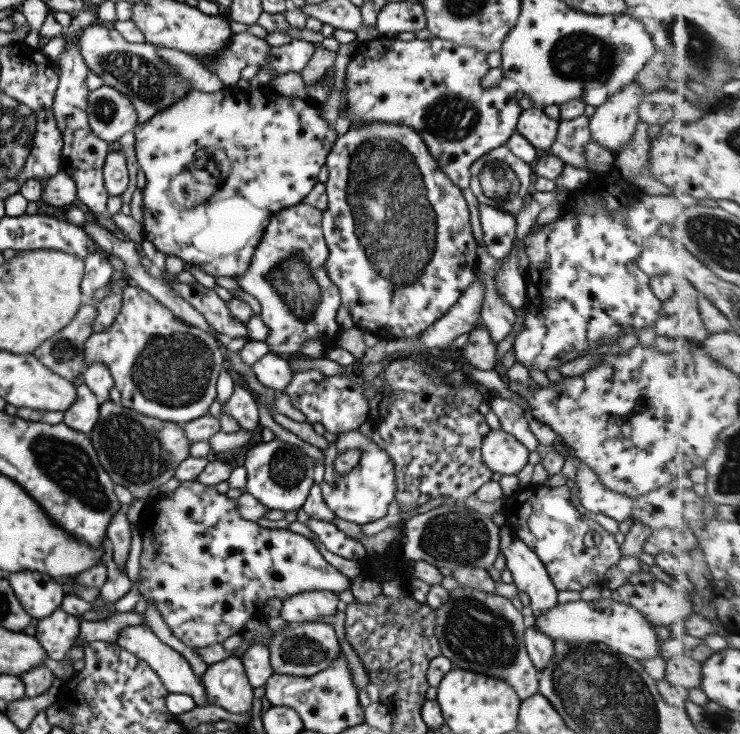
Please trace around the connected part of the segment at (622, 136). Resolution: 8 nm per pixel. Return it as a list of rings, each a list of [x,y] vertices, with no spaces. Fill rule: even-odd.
[[[632,81],[609,96],[603,104],[596,106],[588,118],[590,140],[614,156],[621,146],[624,147],[631,140],[635,132],[641,95],[643,90],[637,82]]]

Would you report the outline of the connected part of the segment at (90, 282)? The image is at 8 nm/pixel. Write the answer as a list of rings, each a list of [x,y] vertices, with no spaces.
[[[101,250],[87,256],[82,262],[84,263],[84,273],[79,285],[80,294],[84,301],[95,304],[95,301],[91,300],[93,292],[109,283],[115,274],[113,274],[110,264],[102,256]]]

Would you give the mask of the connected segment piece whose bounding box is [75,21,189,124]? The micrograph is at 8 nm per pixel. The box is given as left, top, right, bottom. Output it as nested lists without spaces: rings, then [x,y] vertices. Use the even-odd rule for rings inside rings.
[[[98,21],[85,26],[75,41],[87,70],[101,77],[103,85],[119,90],[131,101],[137,124],[143,124],[153,118],[155,112],[169,108],[179,94],[189,90],[189,83],[179,79],[179,75],[155,53],[157,46],[153,44],[127,42],[117,30],[104,28]]]

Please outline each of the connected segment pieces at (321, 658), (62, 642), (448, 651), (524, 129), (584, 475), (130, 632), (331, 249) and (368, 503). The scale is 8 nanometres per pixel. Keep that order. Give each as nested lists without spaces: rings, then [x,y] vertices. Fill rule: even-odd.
[[[318,620],[294,624],[279,633],[274,633],[266,647],[269,650],[269,665],[272,672],[288,676],[309,677],[317,674],[341,653],[332,625],[320,623]]]
[[[57,608],[49,616],[38,619],[33,635],[51,660],[60,661],[73,646],[79,634],[79,625],[78,616]]]
[[[459,583],[433,611],[441,655],[451,660],[455,668],[505,682],[520,702],[537,693],[538,670],[532,666],[522,644],[525,626],[521,612],[509,599]]]
[[[531,107],[521,110],[516,122],[516,132],[542,154],[553,144],[557,124],[558,119],[551,119],[542,109]]]
[[[574,456],[576,475],[575,485],[578,487],[578,498],[581,506],[593,514],[605,514],[616,522],[630,521],[633,497],[606,489],[585,464]]]
[[[143,624],[126,626],[117,630],[116,633],[118,633],[116,635],[116,645],[130,652],[133,656],[145,661],[145,663],[157,674],[163,687],[166,688],[167,693],[182,693],[189,696],[193,700],[195,706],[208,706],[203,684],[195,678],[195,674],[193,674],[190,665],[180,653],[161,642],[149,627]]]
[[[363,121],[359,125],[351,123],[343,135],[336,137],[331,150],[326,154],[325,166],[328,172],[325,181],[325,196],[327,196],[327,208],[322,211],[322,236],[328,249],[328,258],[325,262],[325,271],[329,280],[335,284],[339,291],[341,305],[347,306],[355,327],[363,327],[379,341],[405,339],[409,336],[419,335],[425,328],[433,325],[451,305],[459,298],[459,295],[469,287],[475,279],[477,261],[477,242],[473,239],[469,217],[470,210],[462,198],[460,189],[455,187],[443,171],[439,170],[439,164],[429,155],[427,146],[415,129],[399,123],[381,123]]]
[[[359,430],[339,432],[339,434],[335,434],[335,440],[328,443],[322,454],[325,472],[318,486],[325,504],[337,518],[343,518],[347,522],[354,522],[355,525],[361,526],[366,522],[383,518],[391,510],[391,502],[394,501],[396,488],[394,465],[383,451],[378,450],[369,437],[361,434]],[[351,448],[357,448],[361,452],[356,466],[346,474],[336,474],[333,469],[335,456],[339,452],[351,450]]]

